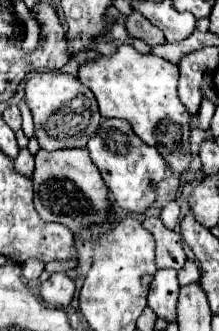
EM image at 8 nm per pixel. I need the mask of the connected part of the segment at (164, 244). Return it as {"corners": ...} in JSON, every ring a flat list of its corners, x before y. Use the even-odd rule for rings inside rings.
{"corners":[[157,216,145,218,143,228,149,230,155,236,155,242,157,242,157,260,155,260,157,268,179,270,187,260,187,256,183,252,183,238,177,232,167,230]]}

